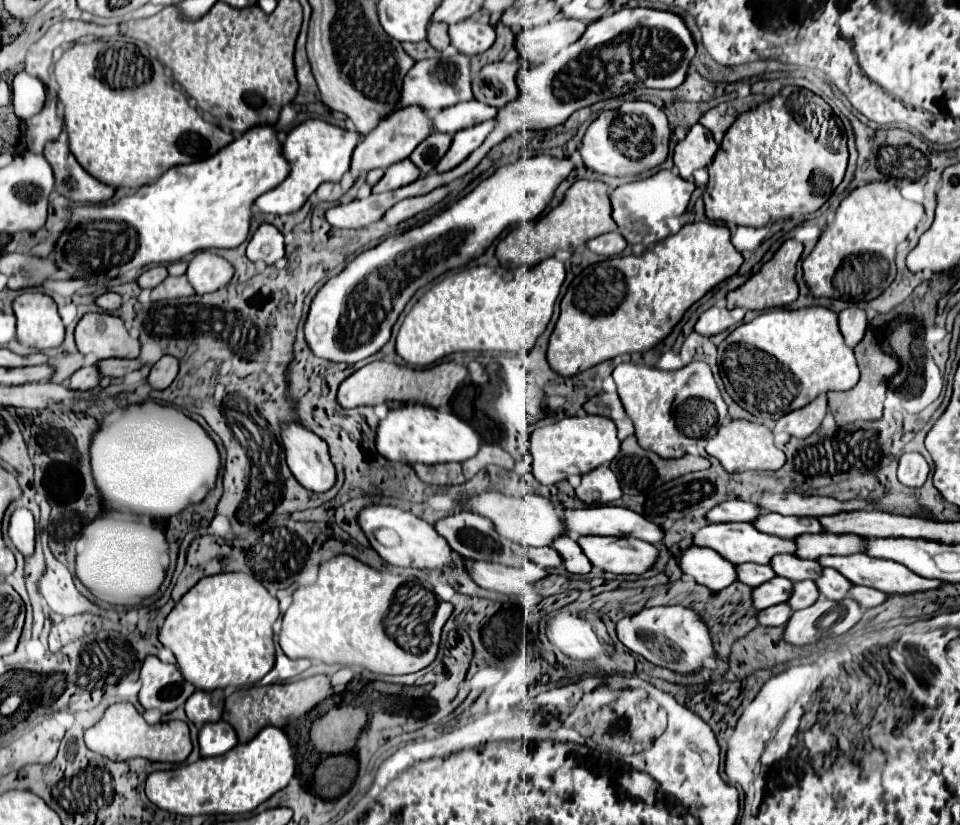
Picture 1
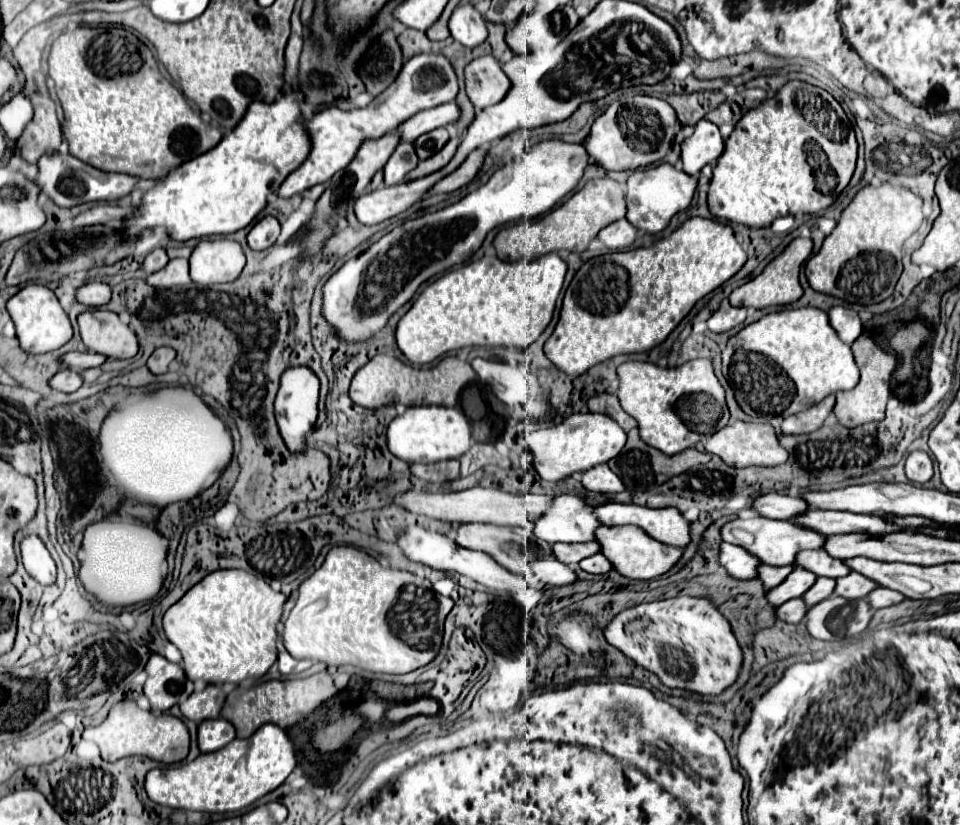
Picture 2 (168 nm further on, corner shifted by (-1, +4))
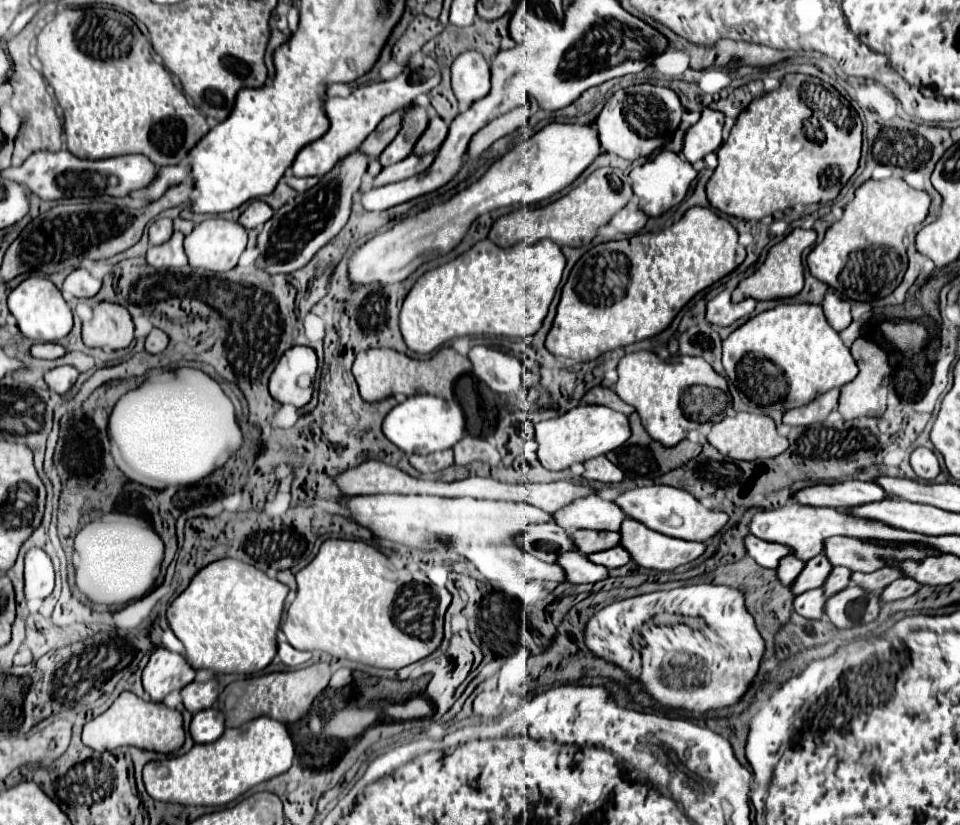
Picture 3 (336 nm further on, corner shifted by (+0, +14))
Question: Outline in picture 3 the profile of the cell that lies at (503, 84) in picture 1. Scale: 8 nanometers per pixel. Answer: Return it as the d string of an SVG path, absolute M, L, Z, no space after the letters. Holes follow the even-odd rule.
M477 50L463 52L451 66L451 86L459 100L459 110L465 112L475 100L489 94L491 62Z

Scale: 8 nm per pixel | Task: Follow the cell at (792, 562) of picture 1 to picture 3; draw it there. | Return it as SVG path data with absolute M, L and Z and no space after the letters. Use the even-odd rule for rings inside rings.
M833 536L823 542L823 554L833 566L845 566L849 570L859 570L859 572L873 572L879 570L887 564L889 558L913 558L921 560L925 558L917 550L911 550L911 546L905 546L901 550L895 548L879 548L869 544L867 540L859 538L845 538L845 536Z

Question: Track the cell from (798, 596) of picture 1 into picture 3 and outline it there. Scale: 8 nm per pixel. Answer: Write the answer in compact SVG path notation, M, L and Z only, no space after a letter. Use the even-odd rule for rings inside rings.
M835 566L835 568L831 570L831 574L827 576L827 580L823 582L823 592L825 592L825 596L829 598L829 596L837 594L839 590L843 590L843 588L849 584L849 574L851 574L849 568Z

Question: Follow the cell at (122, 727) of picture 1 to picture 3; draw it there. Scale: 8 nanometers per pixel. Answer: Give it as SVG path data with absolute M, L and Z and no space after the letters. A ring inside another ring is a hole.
M121 692L119 698L109 706L109 710L105 710L83 726L83 742L97 752L121 746L137 746L143 750L169 754L175 748L181 748L185 742L183 716L181 712L167 708L165 704L155 704L151 700L147 702L133 692Z

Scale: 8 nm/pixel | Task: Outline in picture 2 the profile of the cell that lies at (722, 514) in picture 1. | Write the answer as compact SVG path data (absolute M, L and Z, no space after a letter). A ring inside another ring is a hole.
M770 492L770 494L756 498L754 508L762 512L766 518L776 518L776 520L792 520L810 510L806 500L802 500L800 496L792 498L792 496L784 496L778 492Z

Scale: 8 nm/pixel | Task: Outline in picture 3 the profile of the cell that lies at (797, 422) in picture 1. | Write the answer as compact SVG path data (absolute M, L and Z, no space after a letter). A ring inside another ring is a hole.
M829 390L821 396L817 396L813 402L805 404L805 406L799 406L799 408L793 408L789 412L783 414L783 424L789 424L789 426L809 426L809 424L815 424L815 422L823 422L829 412L837 406L837 398L839 398L839 390Z

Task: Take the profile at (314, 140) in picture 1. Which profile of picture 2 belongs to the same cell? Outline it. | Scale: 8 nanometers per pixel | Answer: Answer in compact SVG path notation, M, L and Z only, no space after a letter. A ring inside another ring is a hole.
M418 54L410 58L394 84L386 88L386 92L378 94L368 106L354 108L354 110L340 110L340 108L326 108L318 112L308 122L308 132L312 138L312 150L308 158L296 168L278 188L282 198L290 198L298 192L304 192L316 184L322 184L334 176L334 172L346 168L346 164L356 156L358 148L364 140L380 138L388 132L394 132L398 124L408 120L420 110L428 110L440 106L444 102L452 102L458 94L458 80L452 70L452 64L442 54Z

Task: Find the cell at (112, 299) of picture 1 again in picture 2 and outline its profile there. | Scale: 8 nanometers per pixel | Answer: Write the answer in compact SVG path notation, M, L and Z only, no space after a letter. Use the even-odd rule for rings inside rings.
M88 282L76 290L76 300L90 308L104 306L110 300L110 286L102 282Z

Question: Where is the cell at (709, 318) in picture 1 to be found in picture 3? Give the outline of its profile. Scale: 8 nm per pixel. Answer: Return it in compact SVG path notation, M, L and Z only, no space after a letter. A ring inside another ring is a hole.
M723 290L719 296L715 296L709 304L707 304L707 320L715 326L729 326L735 320L749 316L755 310L755 300L747 298L739 304L731 302L731 292Z

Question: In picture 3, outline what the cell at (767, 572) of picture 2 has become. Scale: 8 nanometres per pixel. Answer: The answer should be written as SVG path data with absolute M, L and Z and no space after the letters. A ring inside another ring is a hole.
M793 556L781 558L777 566L777 578L781 580L781 584L789 586L789 582L793 582L793 578L797 578L797 574L801 572L801 566L805 566L805 562L801 562L799 558Z

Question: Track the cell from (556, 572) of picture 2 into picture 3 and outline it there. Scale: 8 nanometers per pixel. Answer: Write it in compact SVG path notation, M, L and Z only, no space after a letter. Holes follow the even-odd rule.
M563 552L557 556L555 564L563 568L567 582L573 584L585 584L585 582L593 584L607 578L607 568L589 562L587 556L581 552Z

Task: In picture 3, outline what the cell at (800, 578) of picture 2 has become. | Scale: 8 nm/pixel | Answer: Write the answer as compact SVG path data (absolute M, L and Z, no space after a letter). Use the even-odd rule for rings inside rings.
M817 554L815 558L807 560L805 562L805 568L801 570L801 574L793 580L793 584L789 586L789 590L797 596L805 590L811 590L811 588L821 588L821 582L825 582L829 570L833 566L827 562L827 558L823 554Z

